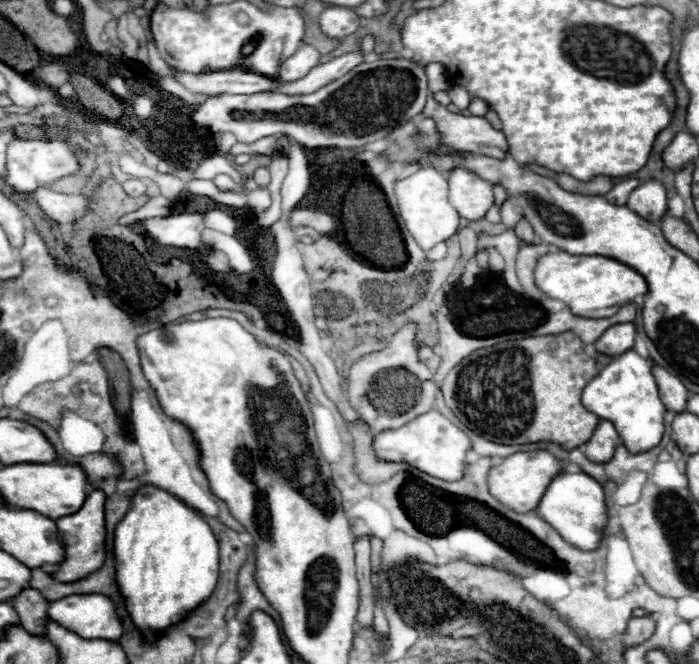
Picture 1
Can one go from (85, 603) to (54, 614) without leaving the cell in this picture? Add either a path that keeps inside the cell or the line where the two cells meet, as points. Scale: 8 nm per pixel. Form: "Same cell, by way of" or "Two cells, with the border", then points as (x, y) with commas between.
Same cell, by way of (81, 607)

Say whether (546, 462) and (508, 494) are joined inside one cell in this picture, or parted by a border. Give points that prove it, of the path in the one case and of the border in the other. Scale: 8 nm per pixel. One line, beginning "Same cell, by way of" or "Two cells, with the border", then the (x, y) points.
Same cell, by way of (529, 476)

